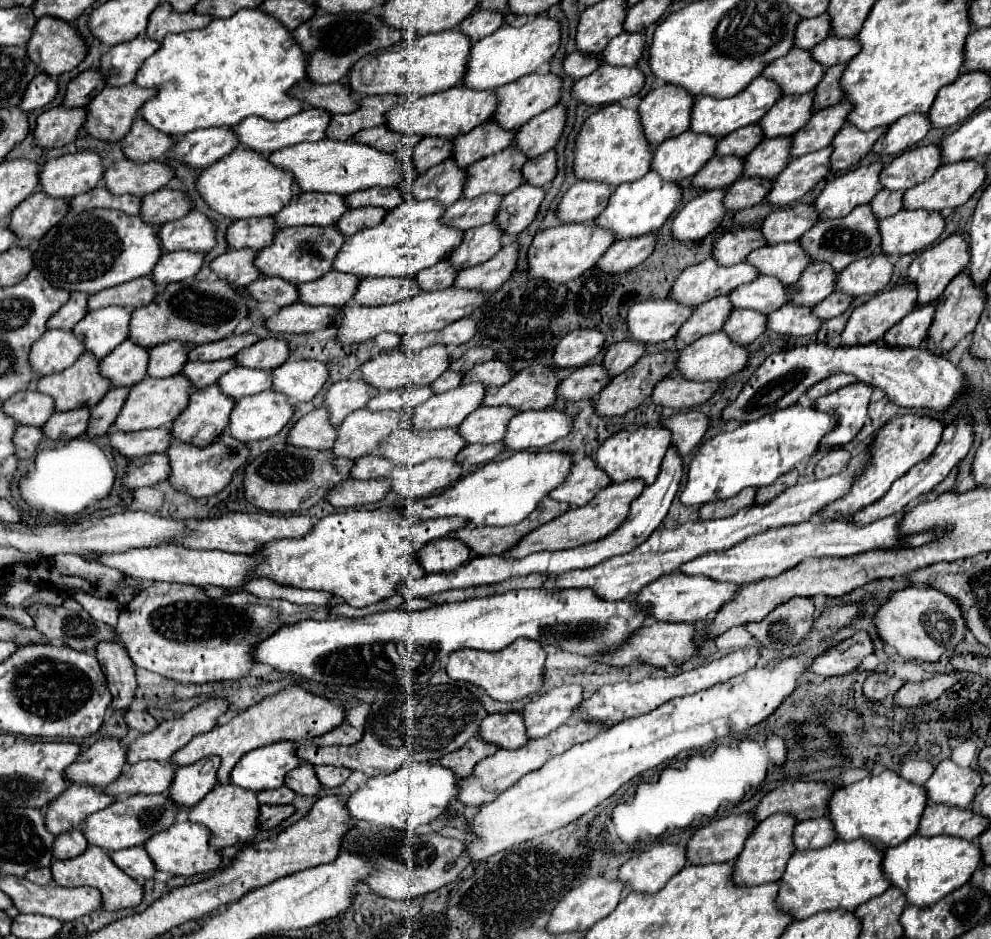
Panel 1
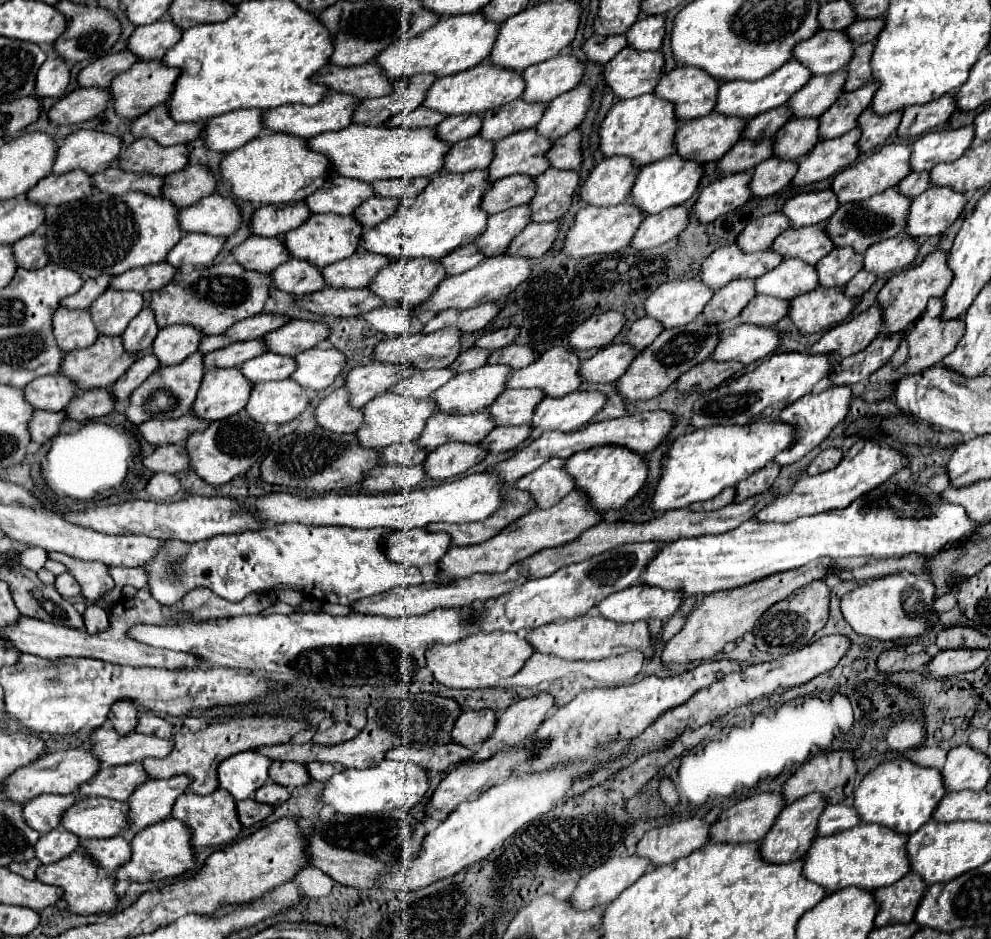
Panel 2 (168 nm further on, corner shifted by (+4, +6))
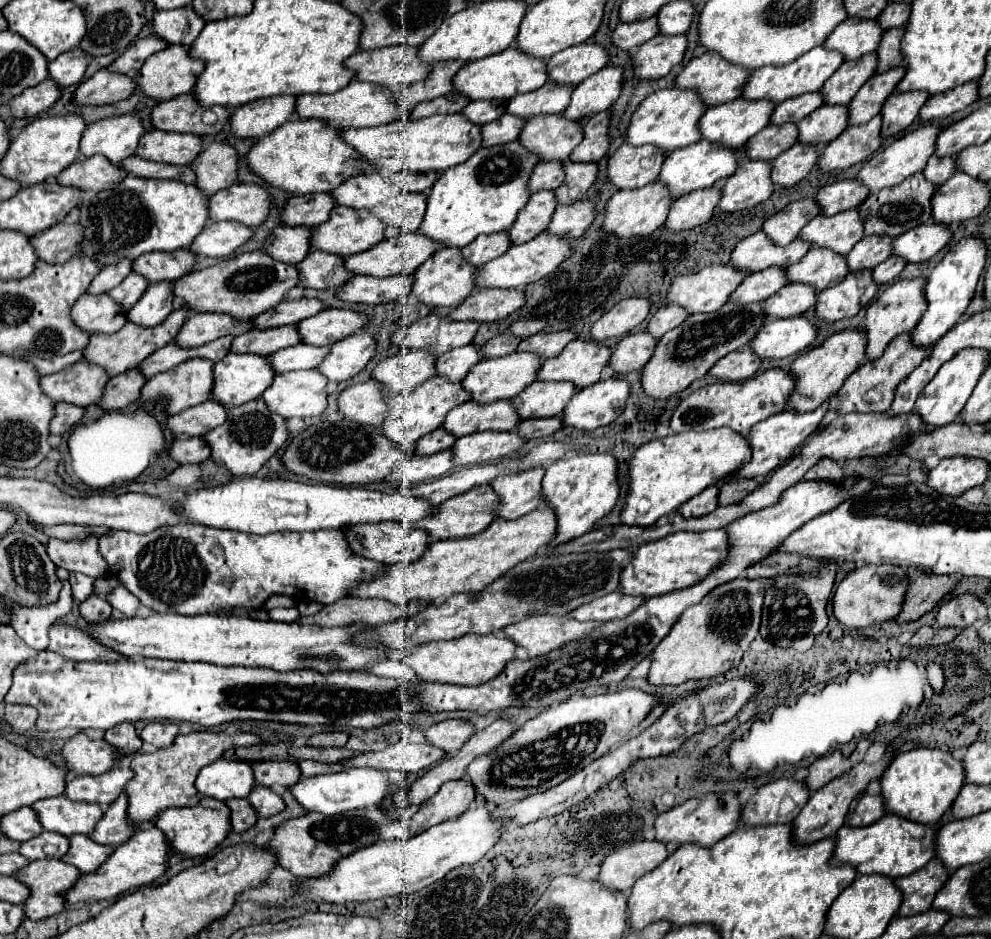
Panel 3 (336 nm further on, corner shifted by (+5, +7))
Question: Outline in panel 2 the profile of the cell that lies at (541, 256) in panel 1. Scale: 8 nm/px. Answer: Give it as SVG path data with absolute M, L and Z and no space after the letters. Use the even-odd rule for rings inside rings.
M622 202L618 206L586 206L576 216L572 226L568 228L568 234L562 242L562 254L570 258L586 258L596 254L612 254L624 248L630 238L634 236L634 230L638 228L638 222L644 220L644 214L634 208L630 202Z

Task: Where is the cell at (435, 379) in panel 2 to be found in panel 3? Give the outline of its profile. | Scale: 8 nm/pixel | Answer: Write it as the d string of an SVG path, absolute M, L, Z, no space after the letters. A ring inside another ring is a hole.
M469 343L465 347L459 347L455 351L449 351L437 359L437 373L459 383L465 379L465 375L483 359L481 347L475 343Z

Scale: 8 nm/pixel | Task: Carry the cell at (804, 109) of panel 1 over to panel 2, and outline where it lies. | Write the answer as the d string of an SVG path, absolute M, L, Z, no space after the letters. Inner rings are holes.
M838 70L824 76L812 76L806 86L802 86L788 102L794 118L818 118L842 92L842 82L846 72Z

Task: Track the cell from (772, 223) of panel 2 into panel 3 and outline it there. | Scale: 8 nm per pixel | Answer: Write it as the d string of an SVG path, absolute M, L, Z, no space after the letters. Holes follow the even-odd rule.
M803 197L789 203L783 211L775 213L763 223L763 231L771 237L775 245L789 245L799 237L801 229L821 213L815 197Z

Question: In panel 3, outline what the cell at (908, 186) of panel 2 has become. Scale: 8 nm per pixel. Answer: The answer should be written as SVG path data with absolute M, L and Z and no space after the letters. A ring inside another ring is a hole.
M933 155L933 157L929 159L929 163L927 163L927 167L925 167L923 173L925 173L925 177L927 177L931 183L941 185L941 183L945 183L955 171L957 171L957 157L955 157L955 155L949 155L949 157L945 157L945 159Z

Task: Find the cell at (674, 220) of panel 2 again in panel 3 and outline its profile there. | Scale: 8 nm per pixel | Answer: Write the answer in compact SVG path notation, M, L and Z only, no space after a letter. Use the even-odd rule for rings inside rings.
M709 187L693 191L689 195L681 195L681 199L677 199L671 205L665 227L669 231L685 231L703 225L715 215L719 199L721 199L721 187Z

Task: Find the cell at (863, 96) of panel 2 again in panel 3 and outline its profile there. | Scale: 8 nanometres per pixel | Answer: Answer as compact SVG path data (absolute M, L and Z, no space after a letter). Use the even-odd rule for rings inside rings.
M899 65L891 71L871 77L849 103L849 123L861 125L873 119L881 111L885 99L893 93L893 87L897 87L897 79L901 79L901 75L905 75L905 67Z

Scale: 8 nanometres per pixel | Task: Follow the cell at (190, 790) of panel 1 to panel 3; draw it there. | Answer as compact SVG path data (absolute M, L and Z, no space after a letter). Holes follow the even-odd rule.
M121 793L117 801L105 809L101 821L95 825L95 831L87 833L87 837L101 845L119 847L133 833L133 827L127 823L127 795Z

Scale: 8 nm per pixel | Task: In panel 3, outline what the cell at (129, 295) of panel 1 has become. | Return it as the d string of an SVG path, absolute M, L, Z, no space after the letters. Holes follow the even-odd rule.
M177 249L171 253L153 251L149 255L141 255L133 263L133 271L149 279L149 283L159 281L177 281L179 277L187 275L195 265L195 255L189 249Z

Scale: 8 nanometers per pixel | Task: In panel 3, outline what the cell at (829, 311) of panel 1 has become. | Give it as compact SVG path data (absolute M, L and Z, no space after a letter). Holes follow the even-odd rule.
M891 257L883 263L879 263L875 269L873 269L873 279L877 283L887 283L887 281L893 281L895 277L899 277L899 273L905 269L905 259L901 257Z

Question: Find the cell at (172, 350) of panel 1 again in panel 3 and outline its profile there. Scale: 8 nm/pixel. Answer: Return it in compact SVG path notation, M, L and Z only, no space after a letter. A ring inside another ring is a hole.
M193 313L185 325L181 327L179 335L175 337L175 343L181 347L199 347L209 341L215 341L217 337L225 335L241 335L253 329L253 319L233 319L231 315L221 313Z

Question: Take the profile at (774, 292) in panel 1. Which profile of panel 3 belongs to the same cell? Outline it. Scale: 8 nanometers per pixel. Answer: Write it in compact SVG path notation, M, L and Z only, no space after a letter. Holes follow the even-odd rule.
M815 247L811 249L799 263L787 267L787 275L791 283L805 283L817 287L817 291L825 287L833 287L849 273L847 259L841 253Z

